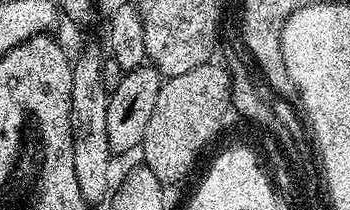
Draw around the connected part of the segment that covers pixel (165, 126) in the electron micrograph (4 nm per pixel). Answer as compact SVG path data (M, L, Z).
M215 63L193 66L185 74L166 77L159 85L157 106L153 106L141 153L142 163L160 182L181 179L194 166L199 151L222 130L223 119L232 111L231 79L226 67Z

